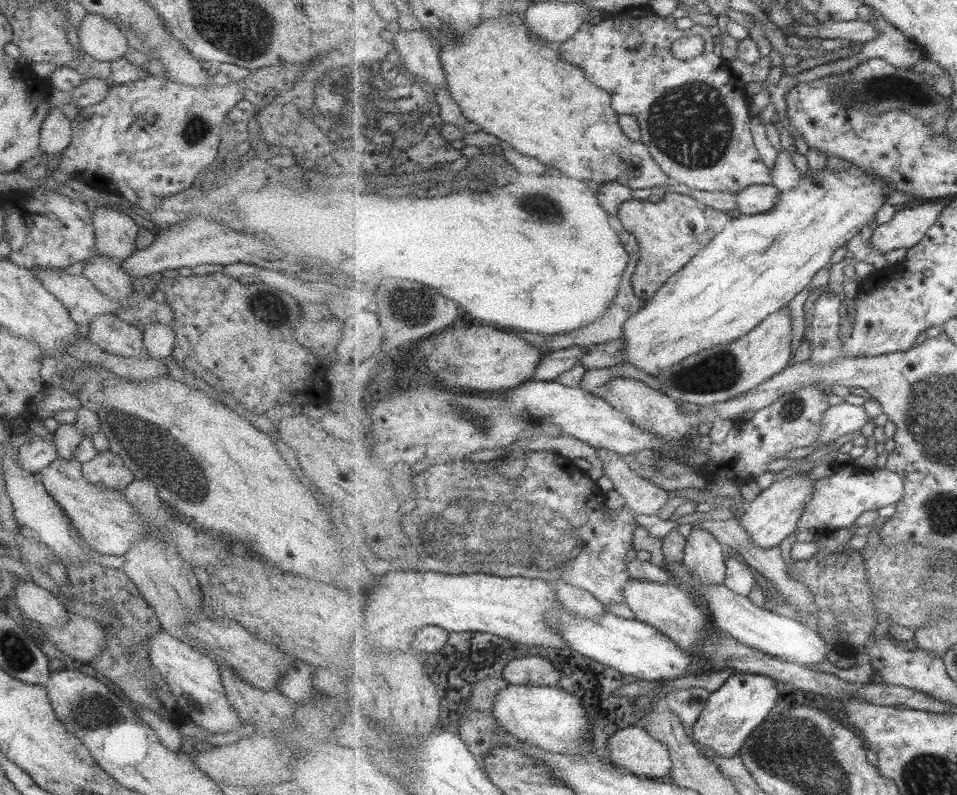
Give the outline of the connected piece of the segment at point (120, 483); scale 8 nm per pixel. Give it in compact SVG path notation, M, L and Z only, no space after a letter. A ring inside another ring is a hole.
M109 450L97 452L94 458L83 462L81 475L92 485L120 492L134 479L118 456Z

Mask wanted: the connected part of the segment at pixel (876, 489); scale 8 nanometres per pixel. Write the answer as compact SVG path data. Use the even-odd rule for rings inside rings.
M884 468L873 469L871 474L859 476L859 472L839 472L819 480L812 501L805 509L799 530L816 528L821 533L850 529L857 518L867 510L881 510L885 506L897 504L906 495L905 480L894 471Z

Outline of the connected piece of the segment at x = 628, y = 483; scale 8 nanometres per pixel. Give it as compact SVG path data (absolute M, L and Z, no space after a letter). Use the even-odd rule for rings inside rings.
M596 449L599 459L605 465L604 475L614 484L614 494L625 498L627 507L633 513L647 516L657 512L669 502L672 493L665 491L653 482L637 476L623 455L609 449Z

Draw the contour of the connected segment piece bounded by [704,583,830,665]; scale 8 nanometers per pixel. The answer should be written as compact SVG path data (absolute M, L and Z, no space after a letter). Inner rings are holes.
M725 583L711 585L704 592L704 600L707 601L708 612L713 614L718 628L747 646L774 657L785 658L792 663L819 664L827 660L829 644L821 637L821 633L817 634L797 618L791 619L774 613L764 606L756 606L747 596L737 594Z

